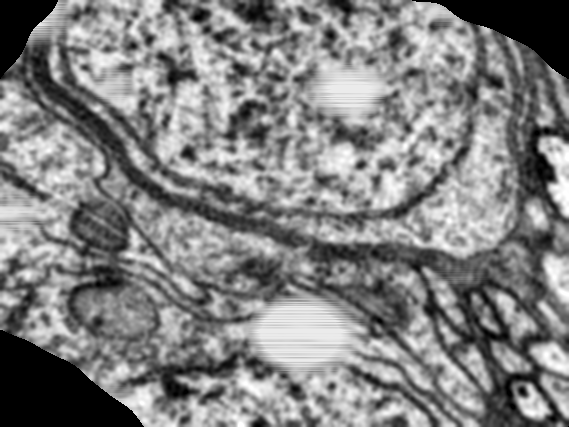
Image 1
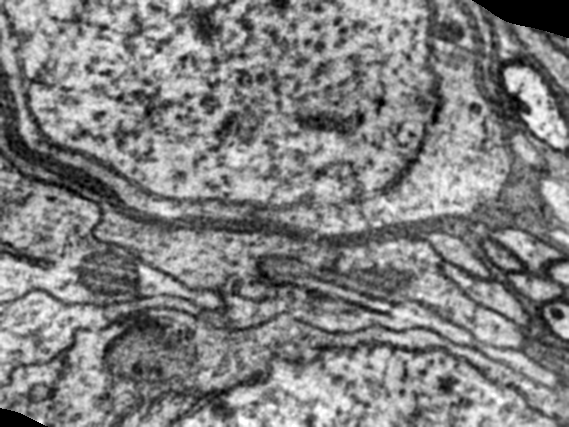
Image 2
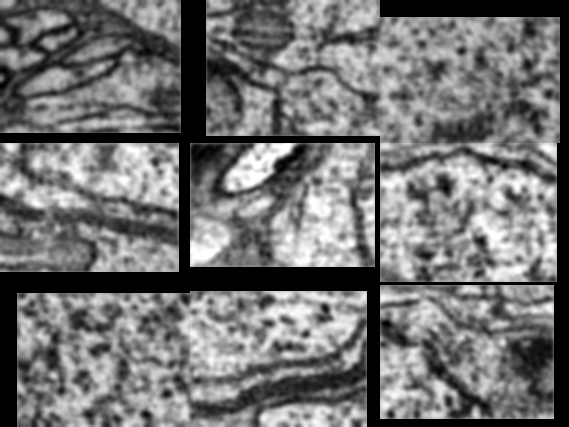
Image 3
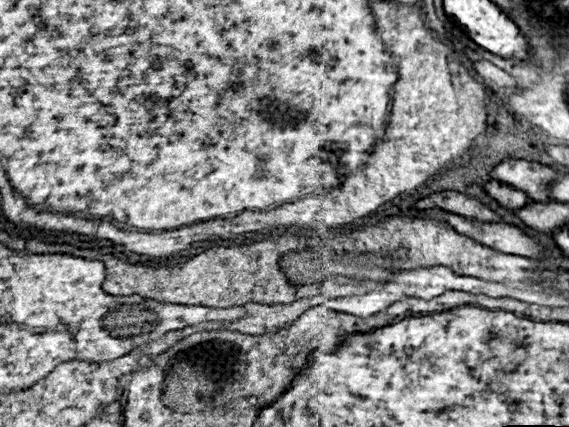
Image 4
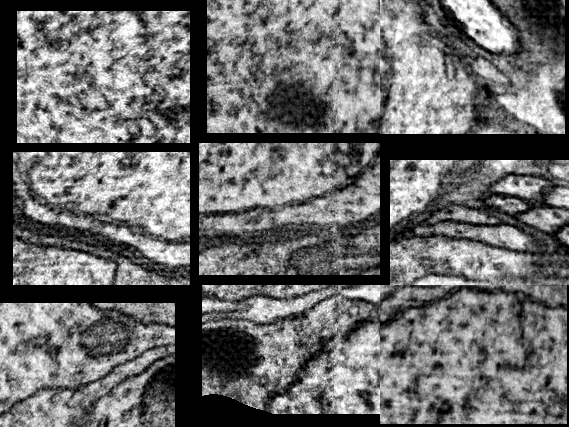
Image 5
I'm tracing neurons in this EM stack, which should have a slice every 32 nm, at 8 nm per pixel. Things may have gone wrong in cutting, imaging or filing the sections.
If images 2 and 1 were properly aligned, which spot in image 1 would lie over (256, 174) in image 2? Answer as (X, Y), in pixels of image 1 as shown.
(261, 173)

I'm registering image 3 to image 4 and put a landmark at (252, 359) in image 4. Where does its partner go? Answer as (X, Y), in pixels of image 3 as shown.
(496, 356)

